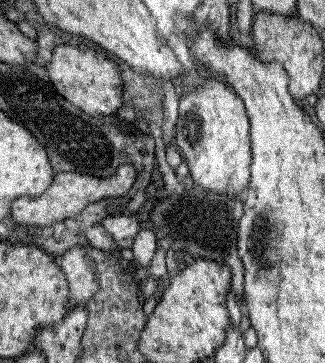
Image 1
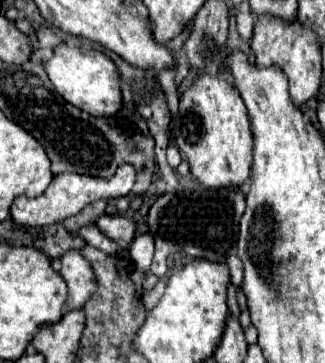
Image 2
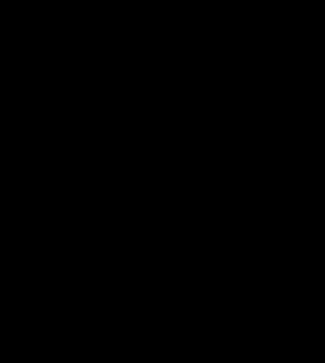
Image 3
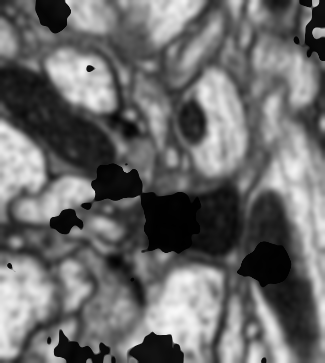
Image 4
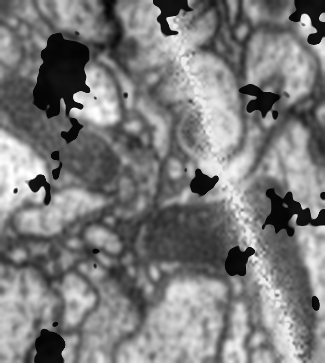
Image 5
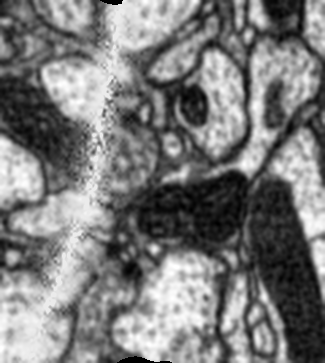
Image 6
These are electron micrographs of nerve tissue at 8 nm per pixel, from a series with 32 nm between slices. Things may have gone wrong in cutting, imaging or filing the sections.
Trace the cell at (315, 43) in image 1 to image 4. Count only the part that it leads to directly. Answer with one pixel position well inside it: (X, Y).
(274, 60)

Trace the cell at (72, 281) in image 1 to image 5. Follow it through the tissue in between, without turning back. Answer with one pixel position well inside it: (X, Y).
(78, 299)

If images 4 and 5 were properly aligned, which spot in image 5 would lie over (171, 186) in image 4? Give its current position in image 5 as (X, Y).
(174, 198)

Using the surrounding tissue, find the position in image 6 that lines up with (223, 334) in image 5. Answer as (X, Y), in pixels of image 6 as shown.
(223, 310)

